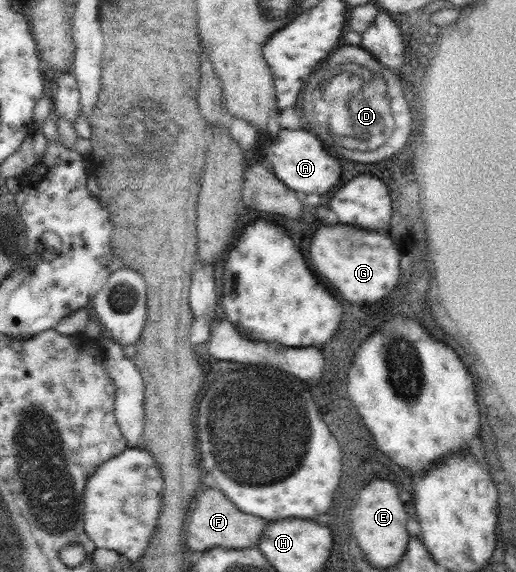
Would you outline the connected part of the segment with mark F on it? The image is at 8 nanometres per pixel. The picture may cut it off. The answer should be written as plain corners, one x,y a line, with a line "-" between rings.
209,482
209,488
202,494
196,495
193,504
189,507
188,518
184,523
183,541
191,551
204,552
211,547
246,549
259,545
267,522
264,518
240,511
230,499

